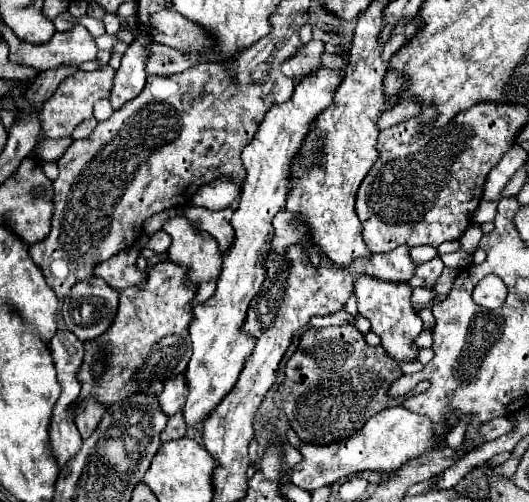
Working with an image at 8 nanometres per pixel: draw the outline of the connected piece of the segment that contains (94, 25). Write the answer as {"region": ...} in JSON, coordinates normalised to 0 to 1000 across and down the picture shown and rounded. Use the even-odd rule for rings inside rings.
{"region":[[[159,32],[159,36],[147,40],[147,48],[163,52],[166,64],[170,64],[178,76],[185,76],[189,68],[197,68],[197,44],[193,44],[193,40],[181,40],[181,36],[170,36],[170,32]]]}

